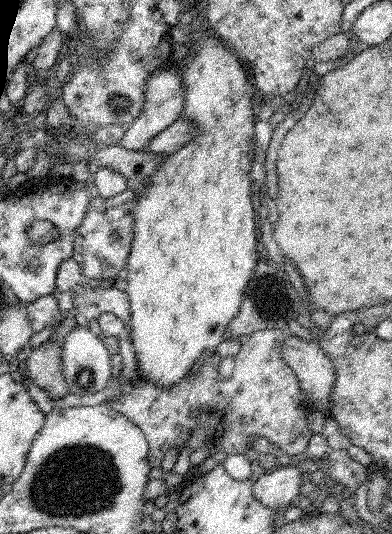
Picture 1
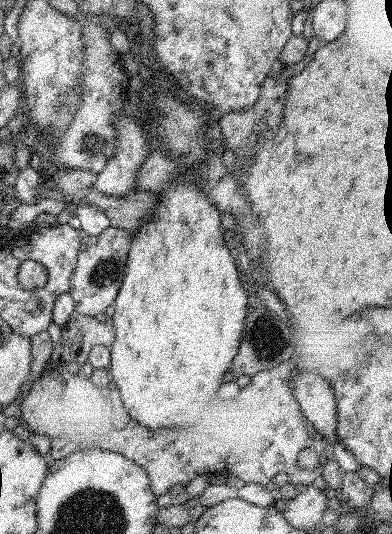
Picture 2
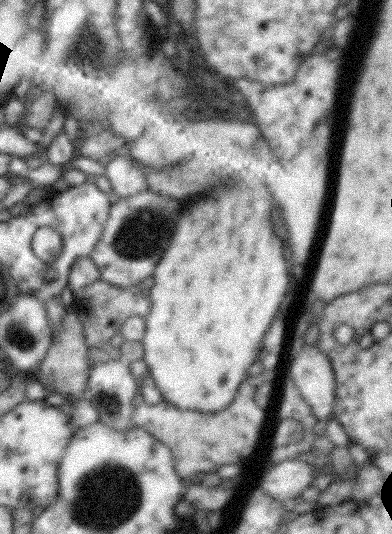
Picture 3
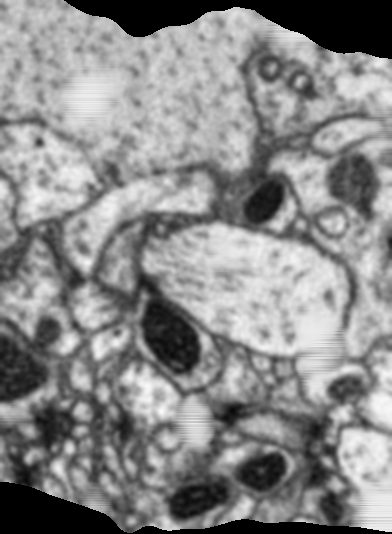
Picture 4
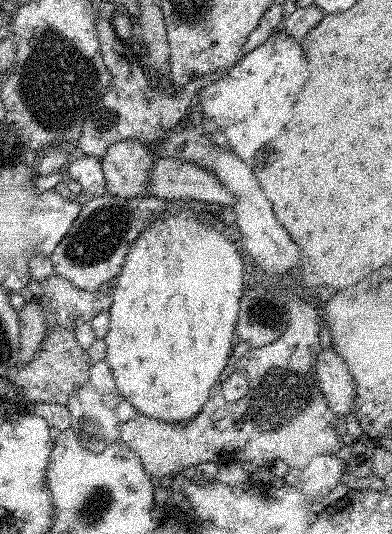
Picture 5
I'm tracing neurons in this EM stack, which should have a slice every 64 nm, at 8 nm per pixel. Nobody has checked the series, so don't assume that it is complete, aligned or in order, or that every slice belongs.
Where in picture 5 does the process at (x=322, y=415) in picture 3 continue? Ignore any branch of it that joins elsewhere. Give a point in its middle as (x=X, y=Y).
(x=333, y=379)

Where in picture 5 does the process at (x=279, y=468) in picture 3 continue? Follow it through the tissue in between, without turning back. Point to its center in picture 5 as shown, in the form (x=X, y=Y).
(x=321, y=475)

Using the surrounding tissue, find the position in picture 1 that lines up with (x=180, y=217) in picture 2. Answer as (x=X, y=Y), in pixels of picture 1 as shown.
(x=204, y=174)

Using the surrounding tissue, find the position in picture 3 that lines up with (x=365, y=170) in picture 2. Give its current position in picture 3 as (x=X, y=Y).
(x=364, y=140)

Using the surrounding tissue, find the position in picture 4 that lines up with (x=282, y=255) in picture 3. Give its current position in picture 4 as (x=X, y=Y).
(x=196, y=224)

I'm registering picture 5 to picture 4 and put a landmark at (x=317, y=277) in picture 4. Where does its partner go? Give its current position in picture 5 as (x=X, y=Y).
(x=185, y=378)

